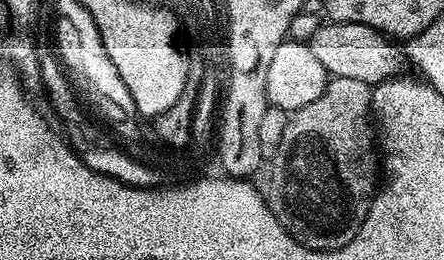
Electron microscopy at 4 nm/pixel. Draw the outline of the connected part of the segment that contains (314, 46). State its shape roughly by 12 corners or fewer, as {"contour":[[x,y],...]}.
{"contour":[[364,23],[319,24],[308,44],[330,77],[371,87],[408,65]]}

